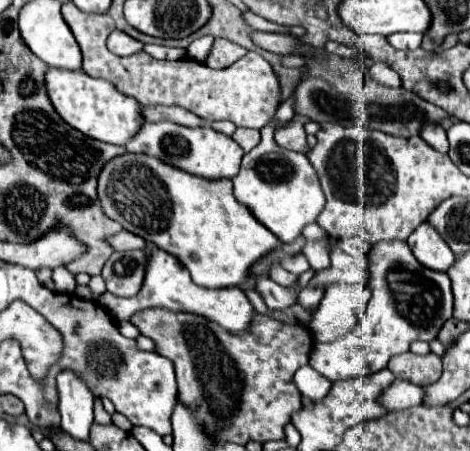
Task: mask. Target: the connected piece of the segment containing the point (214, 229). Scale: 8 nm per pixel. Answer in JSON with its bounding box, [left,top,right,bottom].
[98,152,280,288]

